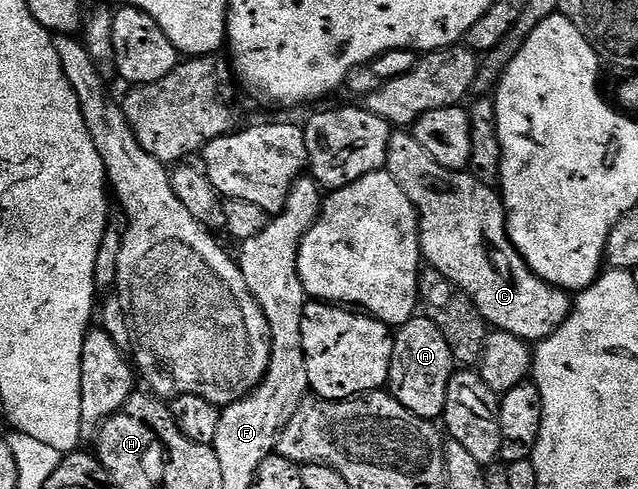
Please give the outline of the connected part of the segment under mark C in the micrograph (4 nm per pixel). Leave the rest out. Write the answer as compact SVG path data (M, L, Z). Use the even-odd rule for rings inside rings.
M410 132L391 133L384 169L394 177L396 184L400 184L400 188L404 188L404 196L412 200L418 213L418 239L422 257L429 269L448 276L452 284L468 292L476 308L480 308L486 323L494 330L503 330L525 342L537 344L552 336L552 332L564 324L570 315L571 295L556 286L549 286L540 280L540 276L536 276L536 272L532 272L532 268L528 268L512 244L510 233L506 231L506 207L502 205L499 191L495 187L480 184L480 180L473 178L469 172L449 170L436 164L436 160L432 160L432 156L428 156L428 152L416 144Z

